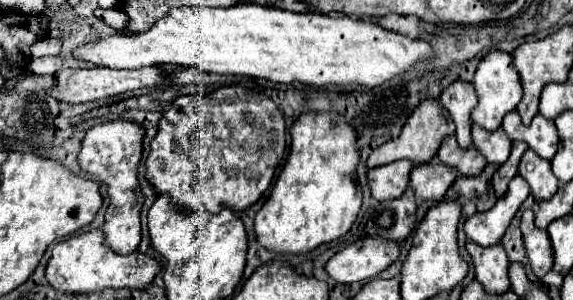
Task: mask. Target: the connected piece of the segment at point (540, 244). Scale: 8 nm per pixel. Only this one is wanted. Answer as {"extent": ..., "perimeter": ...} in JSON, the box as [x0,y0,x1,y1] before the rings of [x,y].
{"extent":[520,210,554,278],"perimeter":[[[524,210],[522,222],[520,222],[522,238],[524,238],[524,250],[530,262],[532,272],[542,278],[546,272],[550,272],[554,258],[550,258],[550,238],[546,230],[538,230],[534,226],[534,212]]]}

